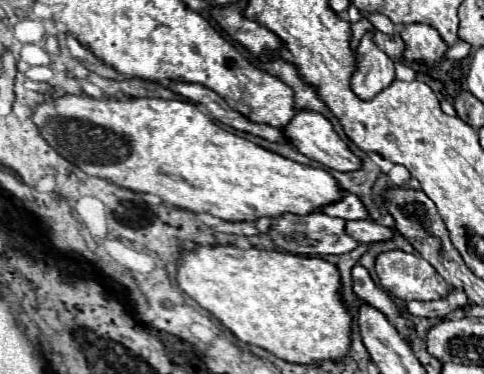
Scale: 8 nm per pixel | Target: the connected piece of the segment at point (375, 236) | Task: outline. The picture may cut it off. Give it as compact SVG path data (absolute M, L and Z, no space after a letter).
M357 219L347 221L345 225L347 235L351 235L359 243L373 243L373 241L385 241L391 237L391 229L371 221L371 219Z

